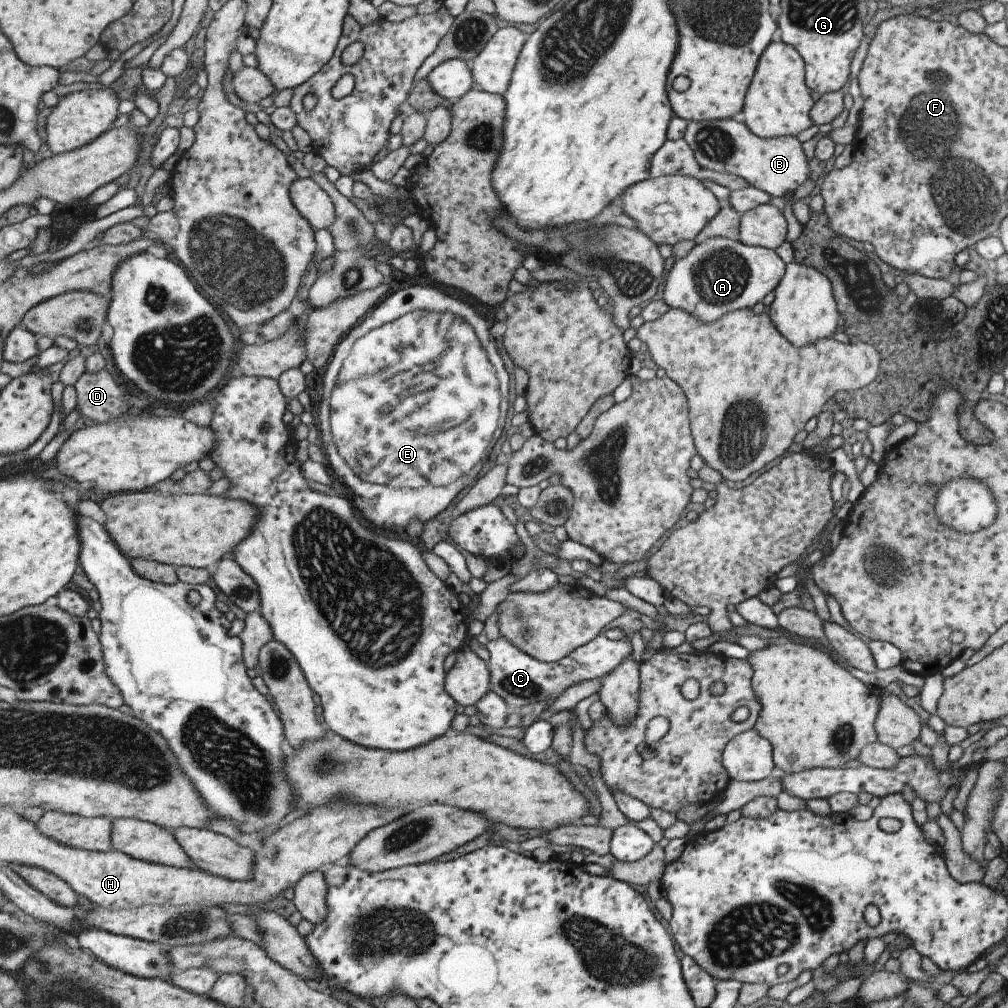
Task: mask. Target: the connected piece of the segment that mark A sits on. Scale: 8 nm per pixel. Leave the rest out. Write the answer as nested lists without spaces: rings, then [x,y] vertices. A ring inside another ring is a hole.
[[[711,237],[696,243],[687,255],[677,260],[671,266],[663,282],[662,301],[670,309],[685,311],[699,323],[715,323],[724,314],[740,309],[751,309],[761,301],[765,294],[769,294],[783,276],[785,265],[775,252],[765,247],[750,247],[739,240],[725,237]]]

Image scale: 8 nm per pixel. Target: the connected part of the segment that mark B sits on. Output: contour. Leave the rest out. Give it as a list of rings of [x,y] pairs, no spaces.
[[[739,118],[688,121],[682,139],[694,153],[695,162],[701,170],[740,176],[751,187],[769,196],[783,196],[789,190],[793,192],[809,174],[808,160],[795,137],[758,137]]]

